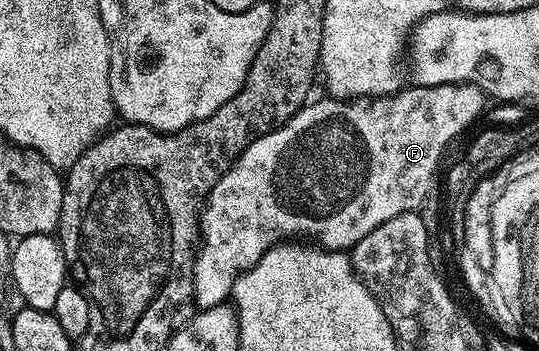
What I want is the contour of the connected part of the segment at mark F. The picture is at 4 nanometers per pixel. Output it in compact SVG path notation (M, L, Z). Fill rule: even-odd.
M451 82L437 86L409 85L407 88L397 90L391 96L356 96L348 101L336 96L328 96L325 102L309 101L284 126L272 130L269 134L264 134L261 138L252 139L248 143L248 147L240 153L240 157L220 177L218 184L214 186L206 199L200 220L203 245L199 247L196 267L192 270L192 283L196 292L195 305L207 308L227 303L237 278L247 270L252 270L258 264L258 260L262 260L262 256L266 256L268 250L273 250L285 240L311 240L317 247L329 252L348 252L358 244L358 240L362 240L362 236L370 236L370 232L374 232L374 228L386 224L386 220L394 220L394 216L419 211L420 205L427 200L428 193L431 192L432 185L436 182L436 169L440 166L444 145L454 141L483 112L484 102L486 103L484 91L478 86L470 85L469 82ZM348 130L356 137L357 144L364 149L360 162L348 162Z

